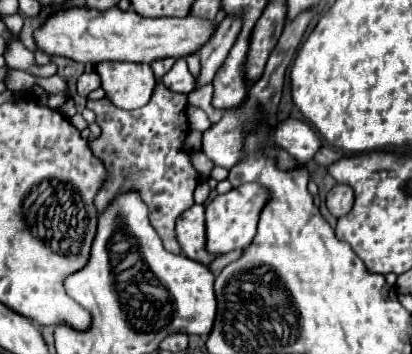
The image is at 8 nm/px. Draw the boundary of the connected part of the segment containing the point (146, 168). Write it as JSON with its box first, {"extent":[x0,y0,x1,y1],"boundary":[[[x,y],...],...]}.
{"extent":[86,82,198,254],"boundary":[[[158,82],[150,104],[134,112],[114,108],[114,104],[110,104],[110,100],[106,98],[88,100],[86,106],[96,112],[96,122],[102,128],[102,136],[90,140],[90,148],[106,164],[106,170],[110,174],[106,176],[104,186],[100,186],[94,200],[98,212],[104,210],[104,206],[116,194],[130,188],[138,190],[142,200],[148,204],[150,222],[162,238],[164,248],[178,254],[180,246],[176,242],[174,222],[184,210],[194,204],[192,194],[198,184],[198,172],[190,164],[190,154],[186,154],[182,148],[190,132],[186,118],[188,96],[182,96],[180,92],[170,92],[162,82]]]}

